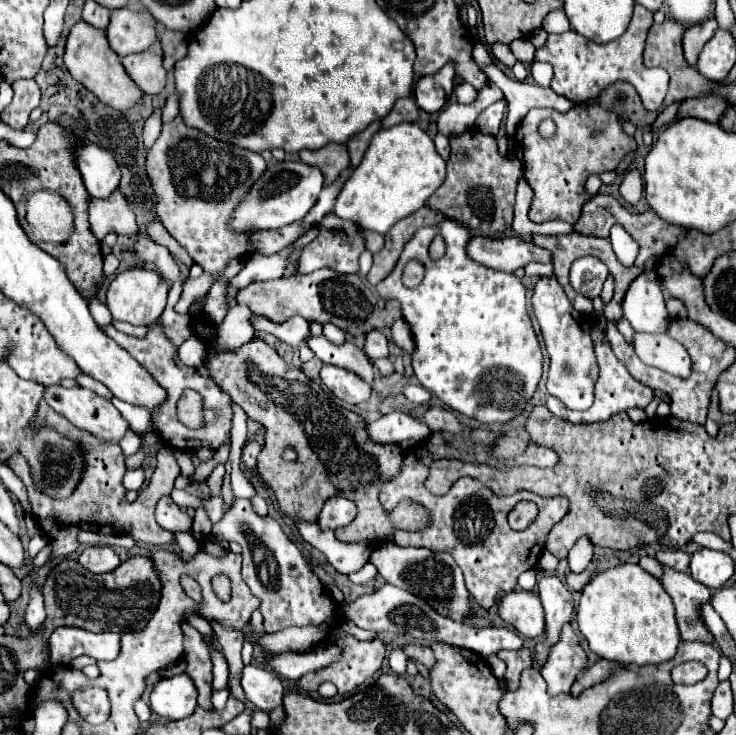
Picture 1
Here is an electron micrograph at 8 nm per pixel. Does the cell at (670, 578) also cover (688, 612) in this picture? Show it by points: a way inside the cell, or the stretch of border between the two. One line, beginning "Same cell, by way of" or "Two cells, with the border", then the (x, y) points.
Same cell, by way of (683, 607)

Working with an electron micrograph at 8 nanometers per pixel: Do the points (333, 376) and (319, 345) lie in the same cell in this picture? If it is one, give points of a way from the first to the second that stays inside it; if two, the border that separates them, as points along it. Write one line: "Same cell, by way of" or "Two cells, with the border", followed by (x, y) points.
Two cells, with the border (324, 364), (342, 367), (344, 370), (350, 371), (352, 374), (357, 375), (357, 377), (364, 379), (373, 387)

